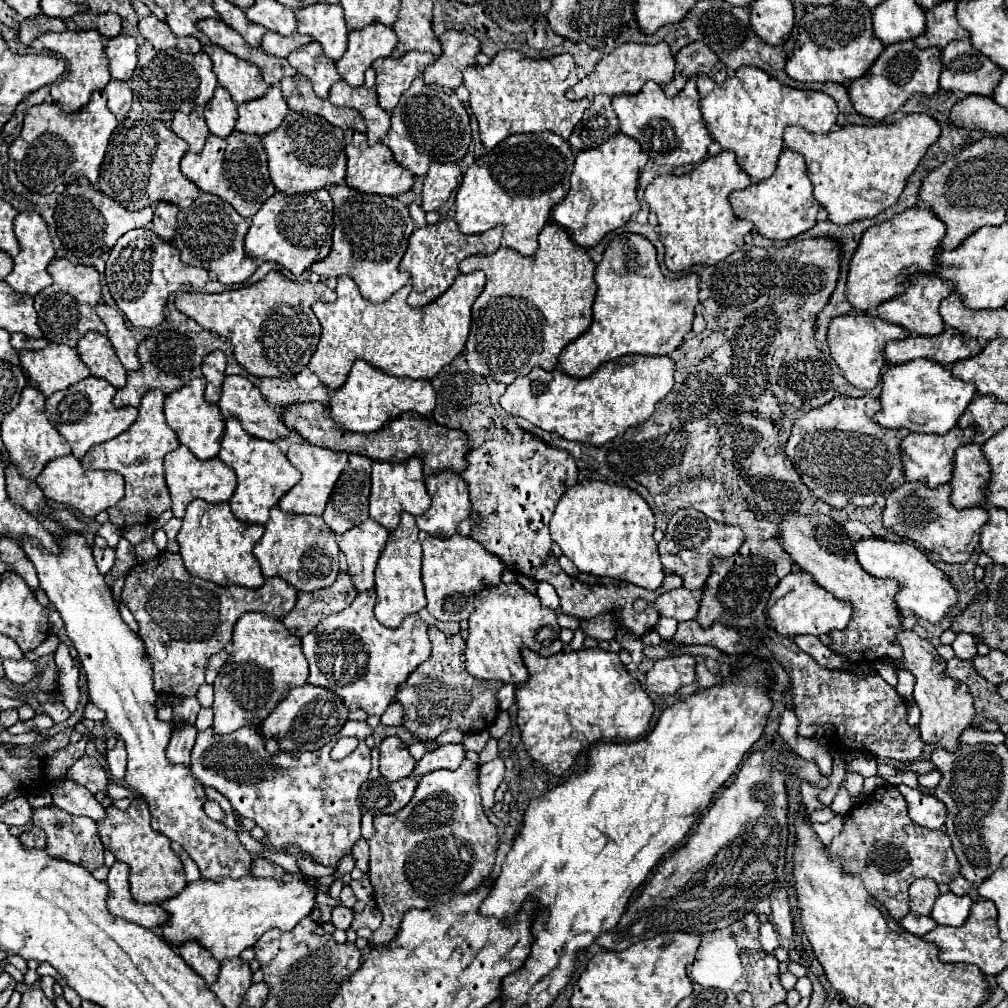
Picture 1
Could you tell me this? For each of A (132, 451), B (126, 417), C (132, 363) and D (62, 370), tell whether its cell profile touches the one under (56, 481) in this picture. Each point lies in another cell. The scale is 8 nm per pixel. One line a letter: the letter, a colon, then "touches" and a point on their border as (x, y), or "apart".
A: touches (108, 470)
B: touches (76, 457)
C: apart
D: apart

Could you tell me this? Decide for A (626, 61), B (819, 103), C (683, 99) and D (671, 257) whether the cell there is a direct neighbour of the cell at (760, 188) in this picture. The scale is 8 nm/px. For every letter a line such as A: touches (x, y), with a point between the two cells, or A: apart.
A: apart
B: touches (774, 170)
C: apart
D: touches (732, 206)

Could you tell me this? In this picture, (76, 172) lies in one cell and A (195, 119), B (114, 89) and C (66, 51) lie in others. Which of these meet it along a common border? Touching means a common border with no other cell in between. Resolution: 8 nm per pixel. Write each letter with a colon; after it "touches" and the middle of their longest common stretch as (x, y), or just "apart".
A: apart
B: touches (108, 106)
C: touches (77, 109)

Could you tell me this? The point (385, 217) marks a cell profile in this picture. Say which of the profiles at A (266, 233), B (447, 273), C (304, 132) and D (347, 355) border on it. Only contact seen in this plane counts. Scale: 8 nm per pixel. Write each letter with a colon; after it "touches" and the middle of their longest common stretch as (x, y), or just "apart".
A: touches (332, 230)
B: touches (402, 257)
C: touches (335, 184)
D: touches (367, 297)

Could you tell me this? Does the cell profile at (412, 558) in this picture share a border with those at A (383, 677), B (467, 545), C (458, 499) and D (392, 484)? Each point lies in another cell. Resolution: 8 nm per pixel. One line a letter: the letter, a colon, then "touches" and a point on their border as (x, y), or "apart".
A: touches (380, 621)
B: touches (421, 569)
C: touches (416, 524)
D: touches (400, 518)

